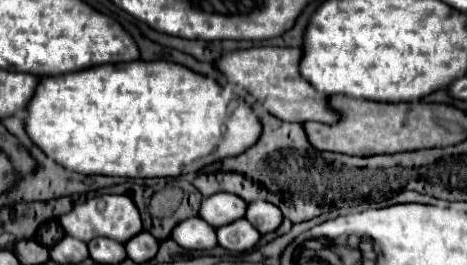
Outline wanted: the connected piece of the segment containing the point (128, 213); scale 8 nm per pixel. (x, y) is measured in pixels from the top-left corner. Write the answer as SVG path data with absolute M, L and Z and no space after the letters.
M101 195L101 197L93 197L77 207L73 207L73 211L69 211L67 215L63 215L61 225L65 229L67 235L81 239L81 241L91 241L93 237L109 237L115 239L119 243L129 241L131 237L135 237L137 233L141 233L141 217L139 211L135 207L135 203L125 197L125 195Z

